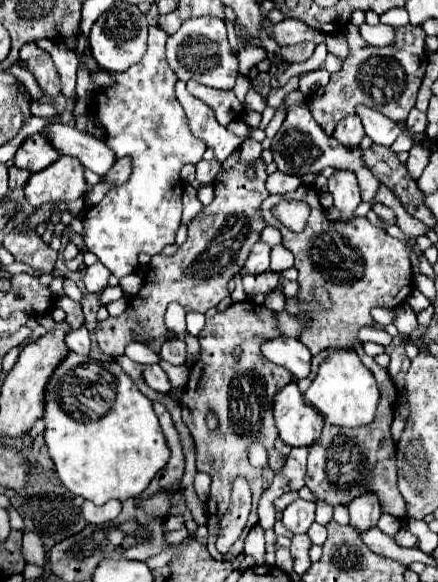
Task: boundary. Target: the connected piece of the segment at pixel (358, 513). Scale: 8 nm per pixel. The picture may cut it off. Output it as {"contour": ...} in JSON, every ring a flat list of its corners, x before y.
{"contour":[[365,491,359,497,355,497,349,505,349,515,351,515,351,525,357,531,365,531,365,529,377,525,377,519,381,515,377,493]]}

